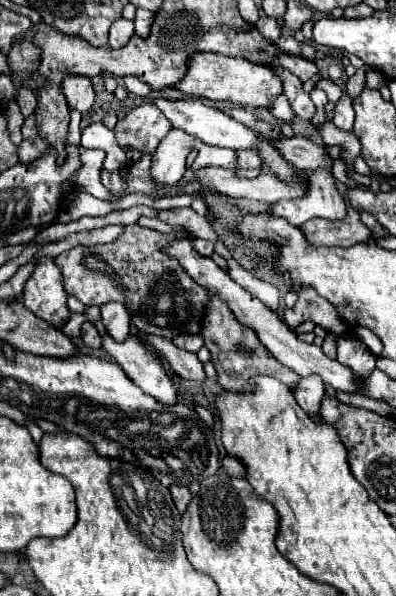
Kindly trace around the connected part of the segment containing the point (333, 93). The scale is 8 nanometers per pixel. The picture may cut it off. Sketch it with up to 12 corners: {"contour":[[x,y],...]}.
{"contour":[[323,78],[316,88],[326,92],[328,100],[336,104],[344,89],[329,78]]}

